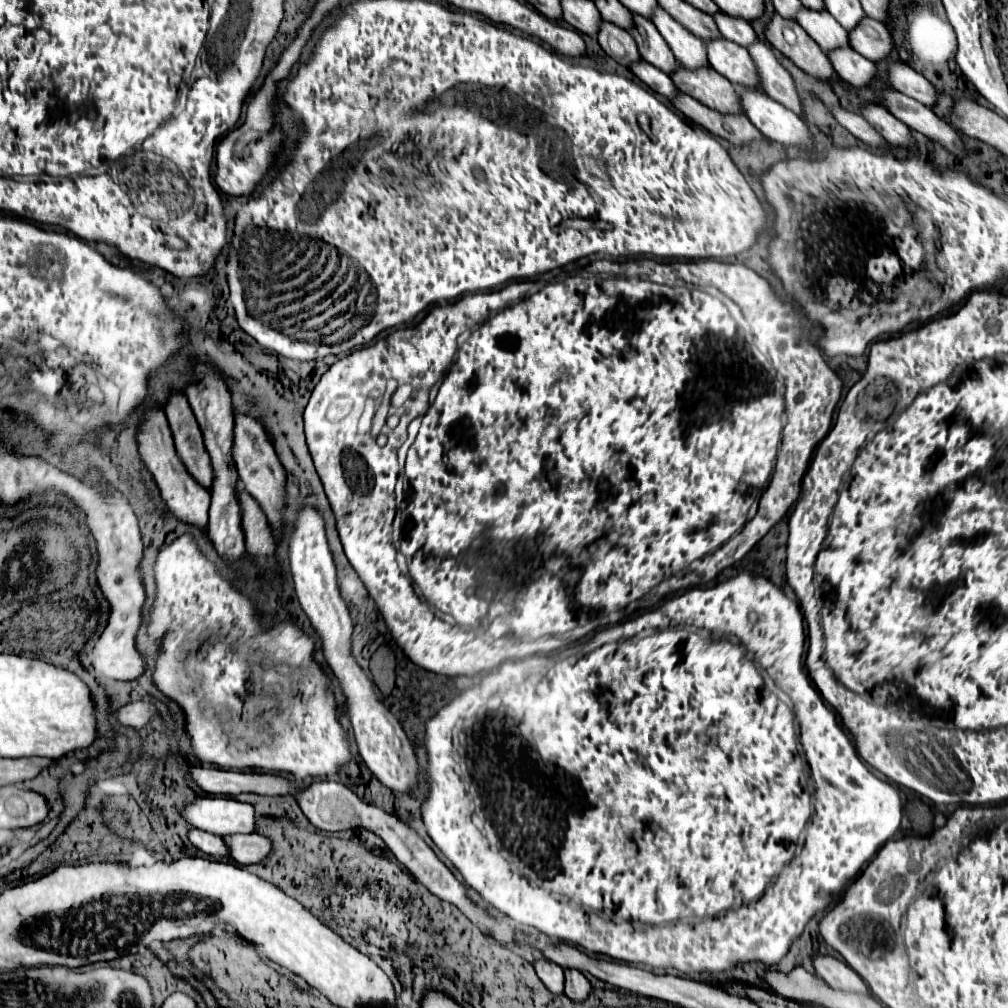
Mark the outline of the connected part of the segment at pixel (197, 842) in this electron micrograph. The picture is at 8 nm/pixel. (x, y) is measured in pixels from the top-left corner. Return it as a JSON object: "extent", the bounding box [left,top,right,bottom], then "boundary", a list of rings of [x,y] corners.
{"extent":[188,828,228,858],"boundary":[[[196,828],[188,832],[188,838],[198,850],[202,850],[210,856],[228,858],[228,844],[224,842],[224,838],[220,838],[216,834],[210,834],[210,832],[204,832],[204,830],[196,830]]]}

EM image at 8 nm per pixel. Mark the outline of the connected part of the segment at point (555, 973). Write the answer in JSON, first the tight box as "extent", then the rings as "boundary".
{"extent":[534,960,564,992],"boundary":[[[536,960],[534,970],[536,970],[538,978],[546,984],[548,990],[564,992],[564,970],[558,964],[554,964],[550,960]]]}

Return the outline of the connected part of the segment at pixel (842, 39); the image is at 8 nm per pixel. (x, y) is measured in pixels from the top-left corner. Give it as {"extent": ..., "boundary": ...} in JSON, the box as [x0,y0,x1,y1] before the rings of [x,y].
{"extent":[798,8,848,52],"boundary":[[[802,8],[798,14],[798,24],[828,52],[832,46],[848,46],[848,30],[842,28],[828,12],[814,12]]]}

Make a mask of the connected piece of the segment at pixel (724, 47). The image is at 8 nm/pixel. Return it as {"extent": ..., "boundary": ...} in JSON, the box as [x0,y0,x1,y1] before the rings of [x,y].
{"extent":[706,38,760,90],"boundary":[[[720,38],[706,42],[710,66],[738,86],[756,86],[760,90],[760,78],[756,78],[756,64],[746,48]]]}

